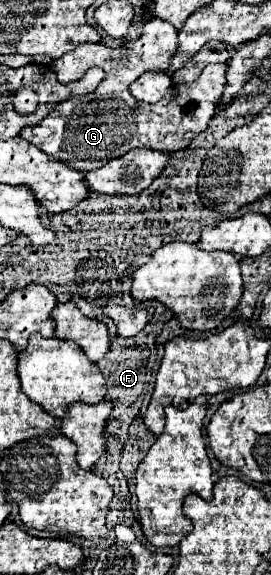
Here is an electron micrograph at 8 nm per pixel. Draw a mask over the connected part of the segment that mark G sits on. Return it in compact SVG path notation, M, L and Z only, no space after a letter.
M160 18L148 20L140 38L126 42L120 48L110 48L106 44L76 46L72 52L52 62L58 82L68 84L80 80L94 66L104 70L104 80L98 84L94 94L62 102L54 116L46 116L40 124L24 128L18 136L58 160L80 164L74 166L80 172L90 172L98 168L94 162L120 158L138 146L148 146L160 152L178 152L188 148L194 136L204 132L210 118L214 116L216 104L226 84L226 64L210 64L202 70L196 82L170 86L168 96L156 104L136 104L136 98L130 94L130 84L140 74L148 70L166 72L166 66L170 66L170 54L174 54L174 50L178 50L178 30Z

